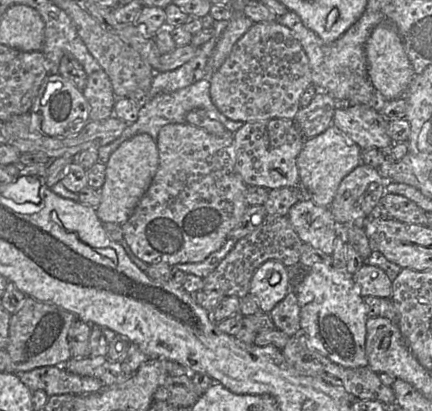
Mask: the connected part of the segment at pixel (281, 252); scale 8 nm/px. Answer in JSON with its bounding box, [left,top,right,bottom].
[203,215,304,298]

